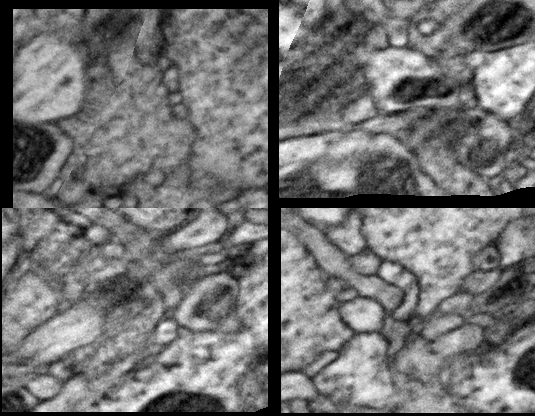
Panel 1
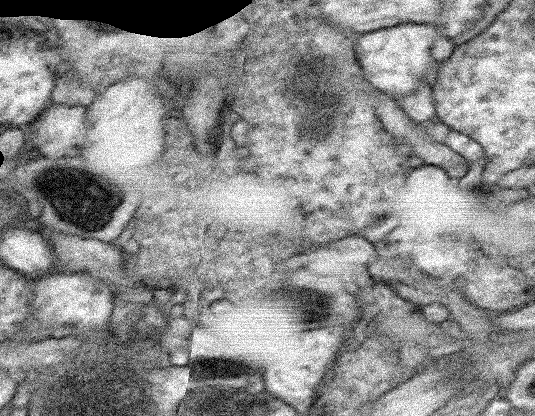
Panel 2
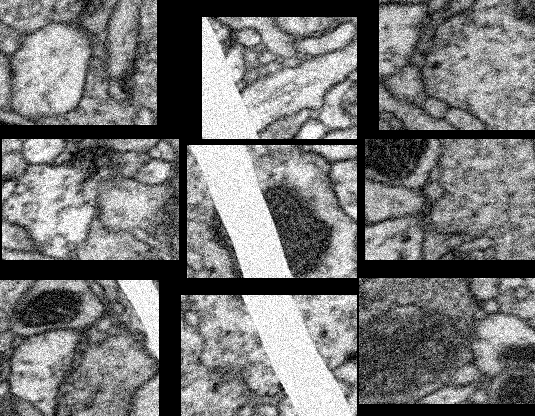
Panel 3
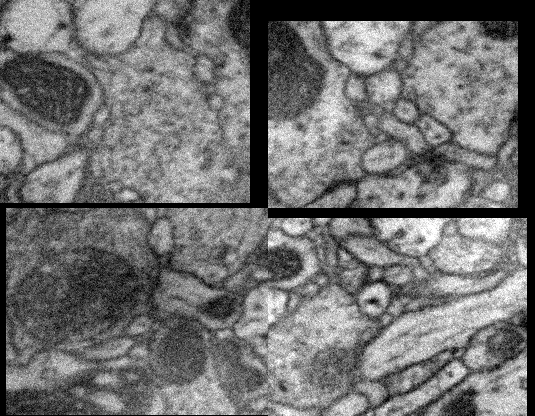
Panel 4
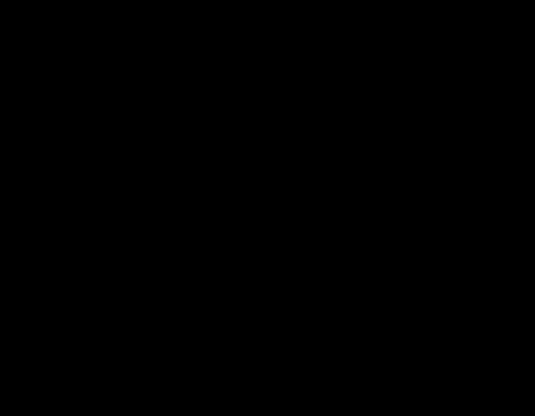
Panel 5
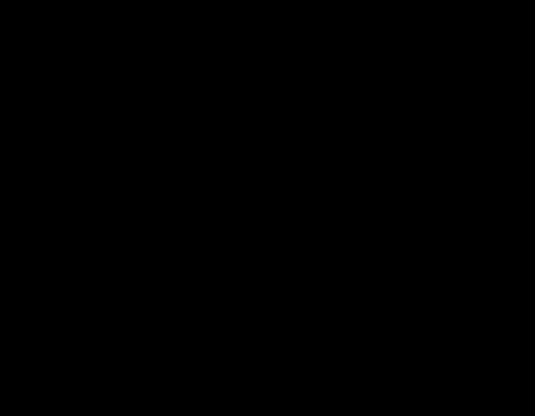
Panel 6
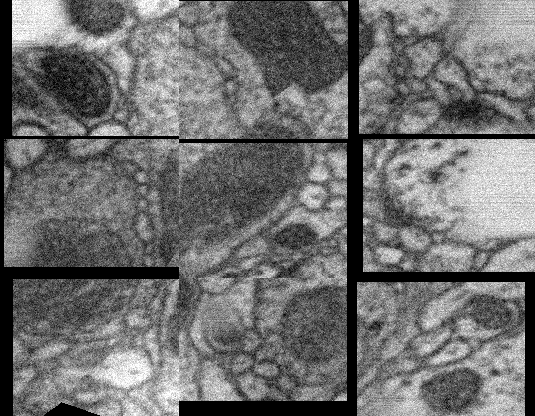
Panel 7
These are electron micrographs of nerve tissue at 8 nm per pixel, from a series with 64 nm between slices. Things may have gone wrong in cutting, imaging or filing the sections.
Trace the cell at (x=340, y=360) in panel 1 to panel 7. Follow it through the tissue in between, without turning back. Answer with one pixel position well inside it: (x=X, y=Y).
(x=428, y=181)

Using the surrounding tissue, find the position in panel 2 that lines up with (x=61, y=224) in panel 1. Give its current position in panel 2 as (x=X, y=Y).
(x=398, y=299)

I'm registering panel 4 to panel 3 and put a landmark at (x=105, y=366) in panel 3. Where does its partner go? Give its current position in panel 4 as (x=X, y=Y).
(x=317, y=327)

